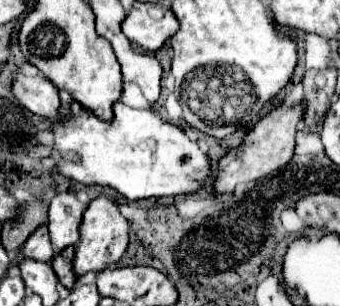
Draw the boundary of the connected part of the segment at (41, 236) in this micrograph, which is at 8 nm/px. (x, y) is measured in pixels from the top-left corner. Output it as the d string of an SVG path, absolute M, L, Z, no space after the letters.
M41 225L41 227L37 227L35 231L33 231L33 235L25 241L25 245L21 247L21 255L17 257L17 259L21 259L21 257L31 257L31 259L39 259L39 261L51 261L53 259L53 245L51 245L51 239L49 239L49 231L47 231L47 225Z

